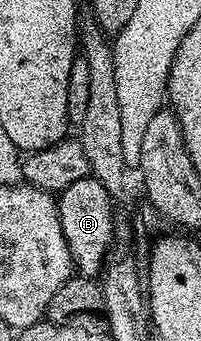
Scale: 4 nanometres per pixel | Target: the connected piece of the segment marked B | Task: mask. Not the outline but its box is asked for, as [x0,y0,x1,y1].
[57,177,114,277]

